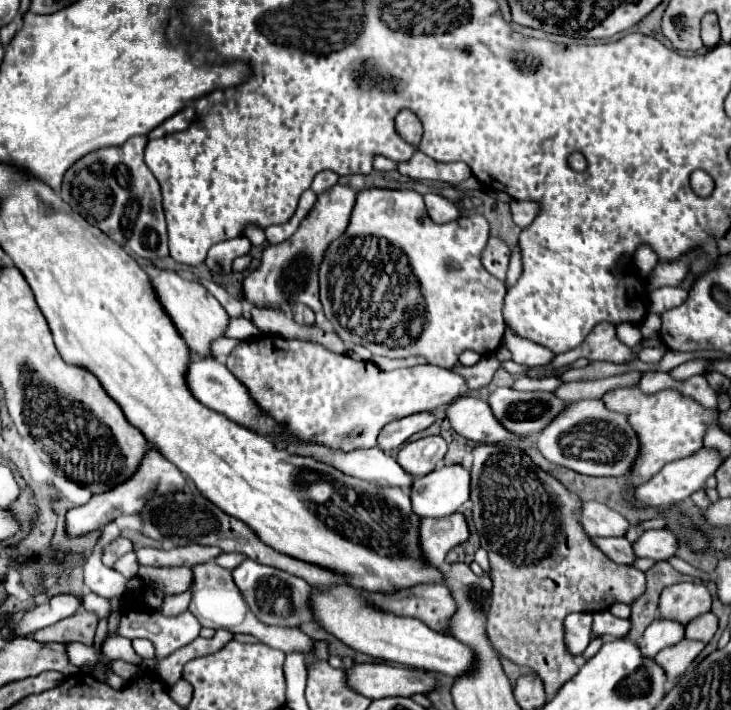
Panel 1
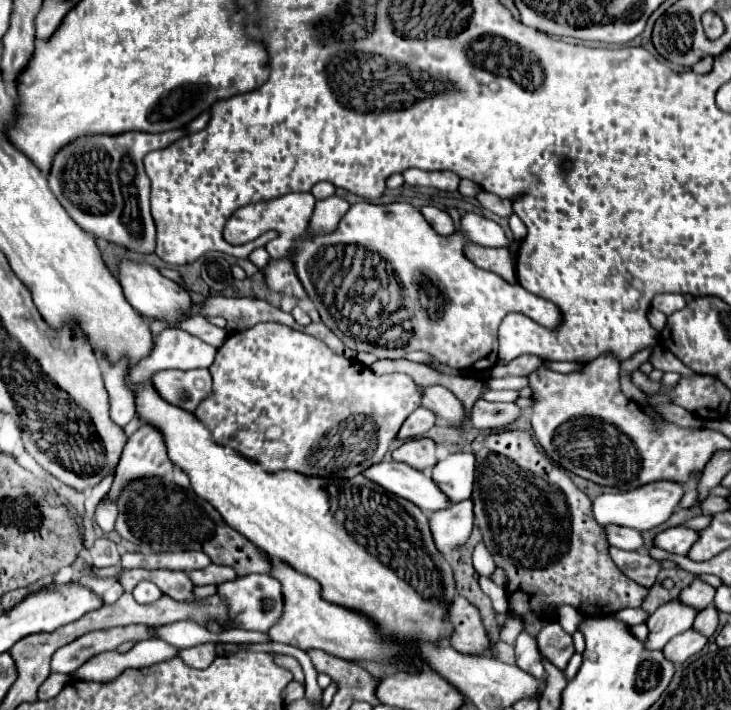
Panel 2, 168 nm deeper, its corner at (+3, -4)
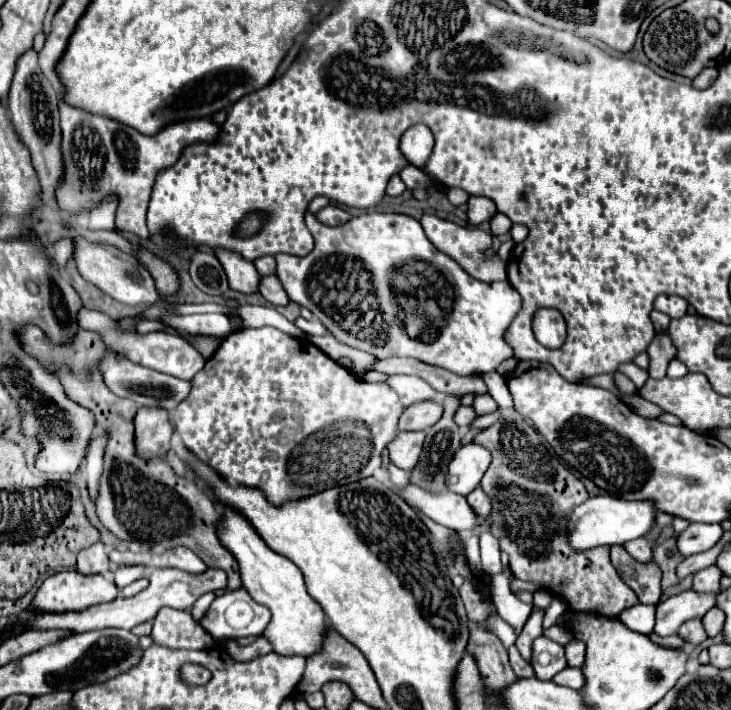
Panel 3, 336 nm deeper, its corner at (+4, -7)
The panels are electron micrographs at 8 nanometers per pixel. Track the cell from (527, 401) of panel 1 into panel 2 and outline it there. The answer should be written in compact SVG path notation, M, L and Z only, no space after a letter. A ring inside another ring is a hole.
M478 399L470 409L470 423L476 429L488 431L498 427L508 427L514 419L518 419L520 409L514 403L490 403Z

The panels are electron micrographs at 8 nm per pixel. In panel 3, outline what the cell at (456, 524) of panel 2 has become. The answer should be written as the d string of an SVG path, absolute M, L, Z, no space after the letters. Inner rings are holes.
M481 488L473 490L473 492L467 496L467 502L469 502L469 506L471 506L477 514L489 516L489 512L491 512L491 500L485 496L485 492L483 492Z

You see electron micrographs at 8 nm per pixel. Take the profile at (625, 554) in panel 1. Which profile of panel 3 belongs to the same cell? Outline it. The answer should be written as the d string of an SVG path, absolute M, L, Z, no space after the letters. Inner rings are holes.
M611 546L611 562L621 580L639 596L641 604L657 604L661 596L661 568L635 562L623 546Z

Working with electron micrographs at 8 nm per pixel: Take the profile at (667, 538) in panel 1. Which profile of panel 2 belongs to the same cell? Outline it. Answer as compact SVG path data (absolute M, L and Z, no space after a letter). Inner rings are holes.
M670 527L666 531L662 531L656 539L654 545L678 555L686 555L690 551L690 547L698 541L700 531L690 529L690 527Z

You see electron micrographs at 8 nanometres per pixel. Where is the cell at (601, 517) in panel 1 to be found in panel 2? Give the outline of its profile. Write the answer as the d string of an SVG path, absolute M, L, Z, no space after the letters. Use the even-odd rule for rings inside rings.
M608 527L608 541L610 545L616 545L624 551L640 551L644 549L644 539L638 531L626 529L626 527Z

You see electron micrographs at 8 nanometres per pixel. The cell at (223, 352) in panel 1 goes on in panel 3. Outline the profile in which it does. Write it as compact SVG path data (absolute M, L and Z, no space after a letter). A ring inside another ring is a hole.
M81 308L79 314L77 314L77 320L79 320L79 326L85 328L85 330L95 330L103 336L105 344L113 350L116 354L123 354L127 358L131 358L131 362L135 364L141 364L141 366L147 366L147 368L155 368L157 371L164 372L166 374L173 374L177 378L185 378L185 380L191 380L199 370L203 370L205 366L205 358L189 344L185 342L179 334L175 332L153 332L153 334L137 334L137 332L121 332L115 324L113 318L109 318L107 314L103 312L97 312L97 310L89 310L89 308Z

